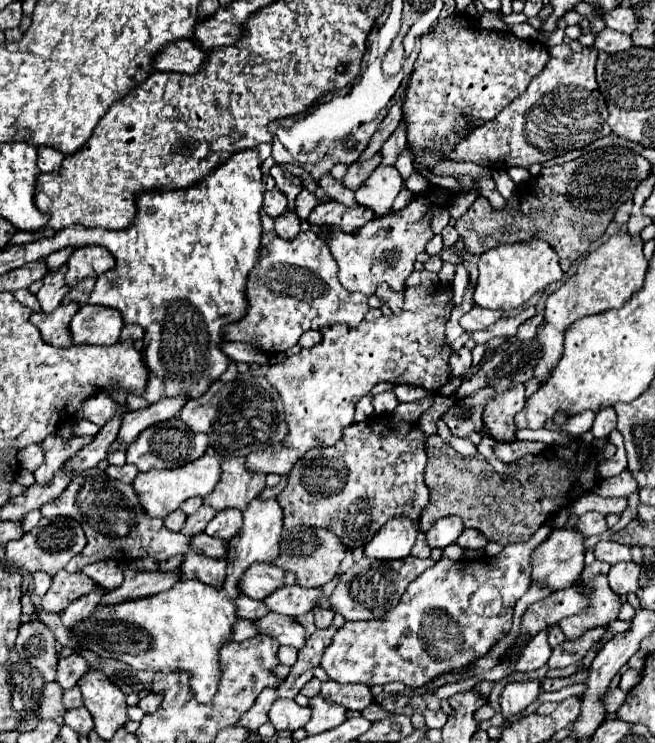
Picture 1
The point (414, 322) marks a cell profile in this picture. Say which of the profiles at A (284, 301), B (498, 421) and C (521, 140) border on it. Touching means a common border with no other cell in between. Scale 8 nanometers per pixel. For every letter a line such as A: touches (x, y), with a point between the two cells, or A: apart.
A: touches (343, 322)
B: apart
C: apart

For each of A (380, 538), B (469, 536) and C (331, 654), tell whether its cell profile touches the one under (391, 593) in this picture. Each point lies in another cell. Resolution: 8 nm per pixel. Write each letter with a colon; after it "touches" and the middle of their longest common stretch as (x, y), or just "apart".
A: touches (385, 559)
B: apart
C: touches (397, 603)

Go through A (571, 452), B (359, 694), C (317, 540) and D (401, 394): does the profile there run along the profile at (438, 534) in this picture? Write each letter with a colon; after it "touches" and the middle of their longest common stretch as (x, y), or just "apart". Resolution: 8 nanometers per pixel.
A: touches (448, 516)
B: apart
C: apart
D: apart

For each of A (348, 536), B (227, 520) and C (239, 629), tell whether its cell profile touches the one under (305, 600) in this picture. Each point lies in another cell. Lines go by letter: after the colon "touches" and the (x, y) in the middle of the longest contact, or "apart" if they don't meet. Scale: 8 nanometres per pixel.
A: apart
B: apart
C: apart

